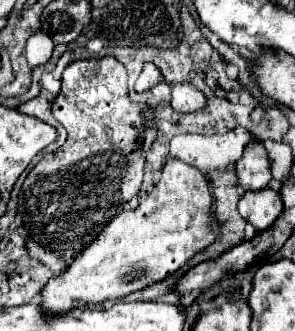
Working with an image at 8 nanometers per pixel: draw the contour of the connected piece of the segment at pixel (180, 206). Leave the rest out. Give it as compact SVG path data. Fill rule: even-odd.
M167 159L159 183L147 197L141 199L139 207L135 211L121 211L119 217L115 217L107 229L103 229L103 233L79 257L75 257L75 261L61 275L47 283L41 293L41 307L49 313L63 313L73 309L73 301L103 303L107 299L121 299L133 291L165 279L169 273L175 273L181 265L185 265L185 261L191 259L191 255L203 251L207 245L211 245L211 241L215 241L219 225L211 221L211 203L207 177L193 165L187 165L179 159Z

